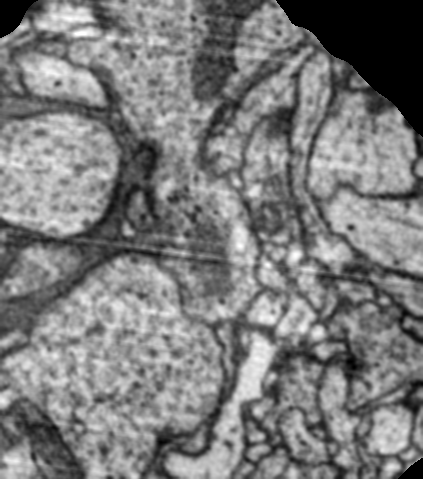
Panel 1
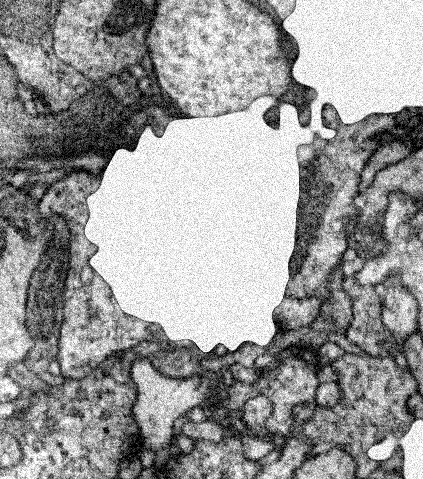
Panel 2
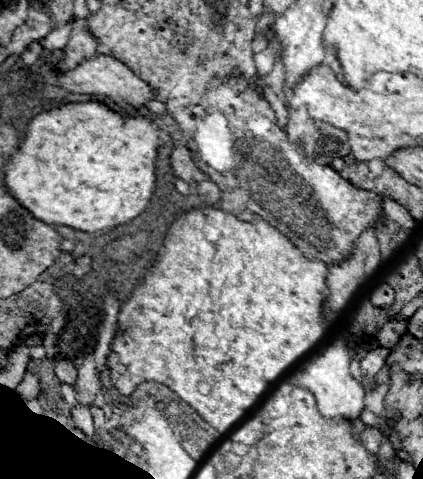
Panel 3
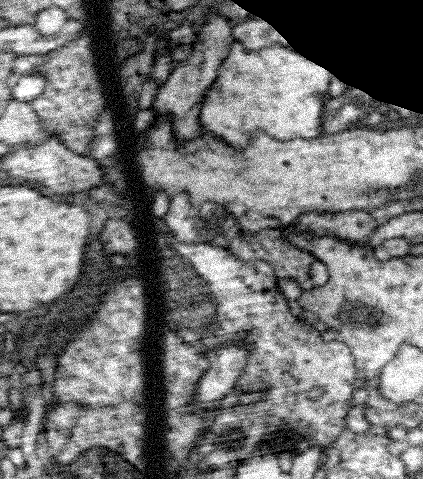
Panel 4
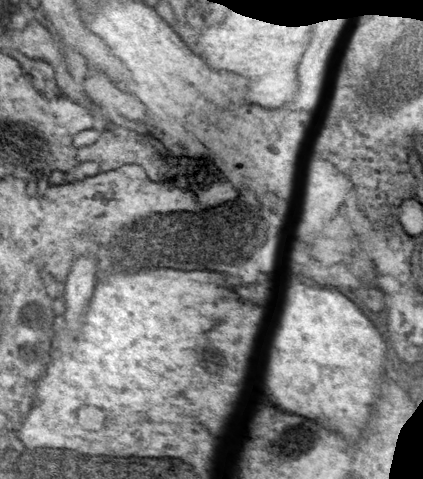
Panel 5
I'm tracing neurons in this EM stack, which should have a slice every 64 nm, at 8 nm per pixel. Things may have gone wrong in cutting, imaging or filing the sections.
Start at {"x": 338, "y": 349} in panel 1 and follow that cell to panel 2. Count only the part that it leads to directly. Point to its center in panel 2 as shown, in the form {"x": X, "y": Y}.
{"x": 326, "y": 374}

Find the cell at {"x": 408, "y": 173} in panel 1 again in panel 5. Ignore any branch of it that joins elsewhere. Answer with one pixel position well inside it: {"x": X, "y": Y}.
{"x": 262, "y": 40}

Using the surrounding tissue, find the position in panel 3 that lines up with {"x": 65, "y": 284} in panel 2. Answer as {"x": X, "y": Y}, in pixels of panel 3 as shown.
{"x": 209, "y": 419}

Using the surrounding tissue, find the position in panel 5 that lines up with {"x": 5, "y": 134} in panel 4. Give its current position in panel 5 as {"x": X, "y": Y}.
{"x": 396, "y": 268}

